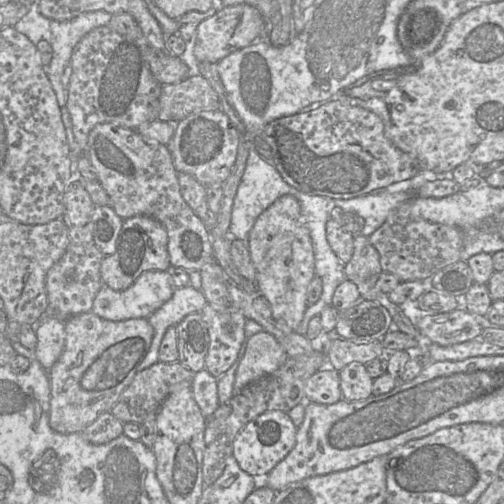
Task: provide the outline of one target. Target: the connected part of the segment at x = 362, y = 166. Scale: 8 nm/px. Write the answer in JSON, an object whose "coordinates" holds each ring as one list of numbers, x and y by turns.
{"coordinates":[[343,94,309,112,273,120,260,136,272,149,275,167,295,189,310,195,349,199,408,180,424,170,412,155,394,146,374,112,351,104]]}

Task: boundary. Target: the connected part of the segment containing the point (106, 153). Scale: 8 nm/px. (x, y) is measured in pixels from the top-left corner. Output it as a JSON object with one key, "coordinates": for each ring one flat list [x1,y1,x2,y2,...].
{"coordinates":[[102,123,96,125,89,133,86,154,97,172,98,181,110,197,110,205,118,216,125,220,130,217,145,215,158,220,165,227,168,235,167,248,171,266,181,267,186,271,200,271,203,265,215,259,211,233,205,223,183,199,178,172,166,145,144,138,134,129,112,123]]}

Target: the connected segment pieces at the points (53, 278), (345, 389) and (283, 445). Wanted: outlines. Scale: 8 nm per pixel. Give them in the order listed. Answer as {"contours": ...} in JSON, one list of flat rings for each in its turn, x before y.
{"contours":[[[71,243,65,254,47,272,48,306,45,316,66,321,74,315,91,311,94,299,103,285,100,274,103,258,104,255,94,243,87,245]],[[352,362,339,371,342,398,347,401,365,400,372,395,373,380,365,366]],[[279,410,266,411,248,422,233,443,233,457,240,468,251,476,264,476,293,449,297,427,288,413]]]}

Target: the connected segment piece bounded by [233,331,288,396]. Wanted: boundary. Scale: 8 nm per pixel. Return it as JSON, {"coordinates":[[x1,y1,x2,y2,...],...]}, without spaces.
{"coordinates":[[261,331,250,336,235,373,233,396,253,381,277,370,287,357,282,345,269,332]]}

